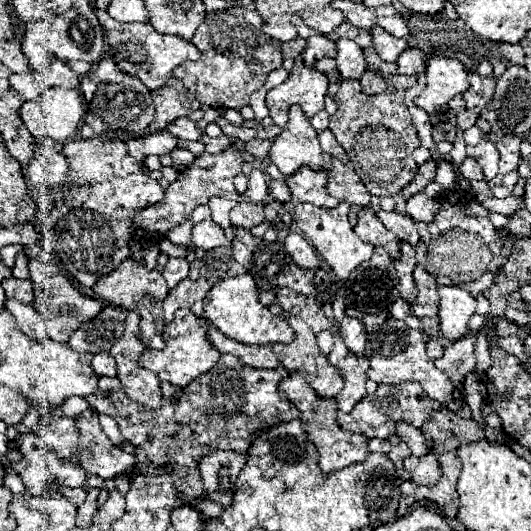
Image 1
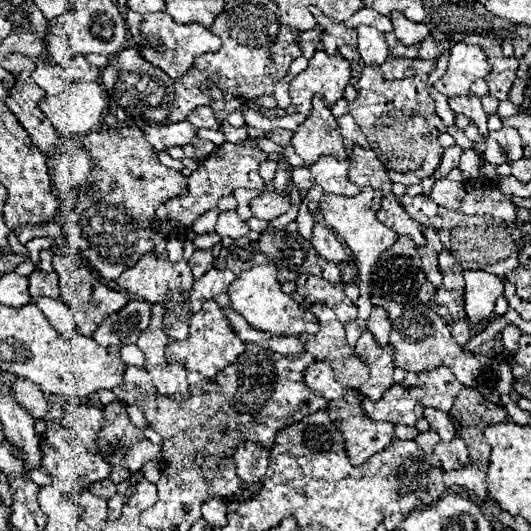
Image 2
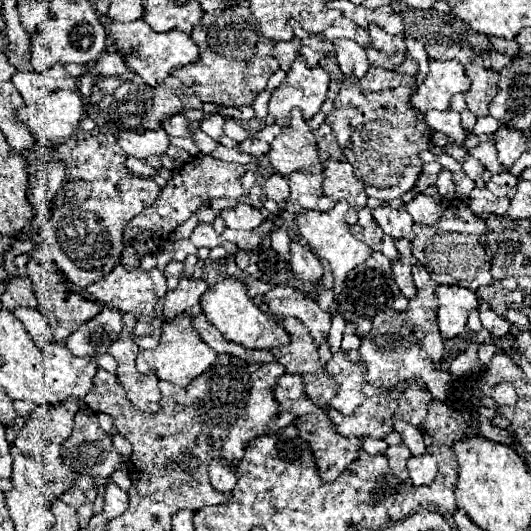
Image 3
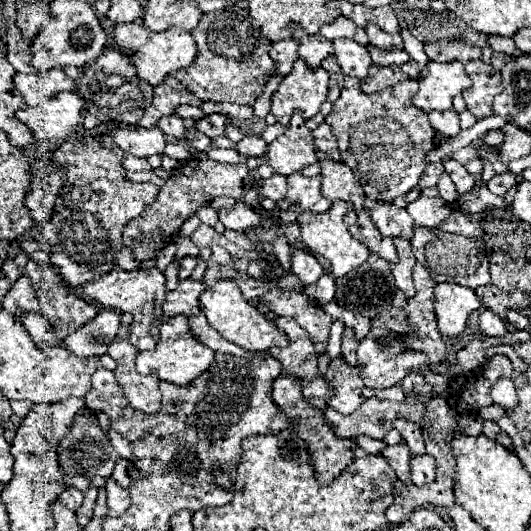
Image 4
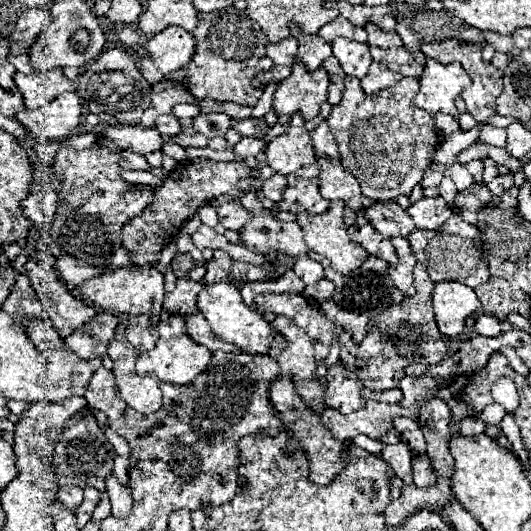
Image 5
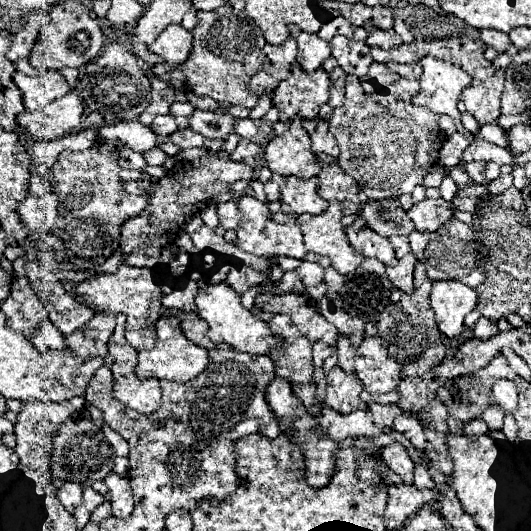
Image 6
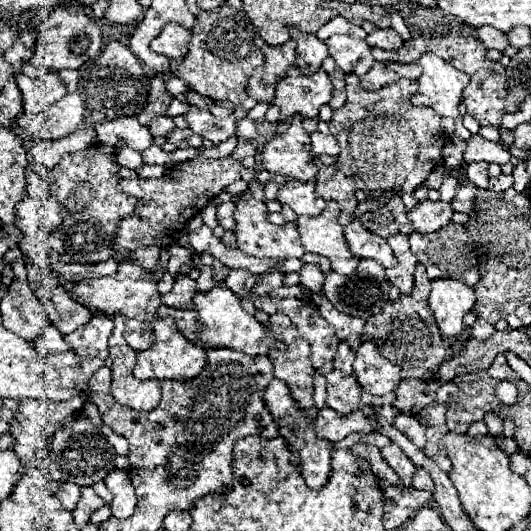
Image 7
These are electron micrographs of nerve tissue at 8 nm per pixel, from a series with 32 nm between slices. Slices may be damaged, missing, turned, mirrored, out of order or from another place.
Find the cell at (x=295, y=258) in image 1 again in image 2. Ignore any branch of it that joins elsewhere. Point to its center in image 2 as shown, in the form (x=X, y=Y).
(x=325, y=241)

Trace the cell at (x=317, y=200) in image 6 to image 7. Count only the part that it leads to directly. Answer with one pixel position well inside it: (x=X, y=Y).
(x=300, y=196)

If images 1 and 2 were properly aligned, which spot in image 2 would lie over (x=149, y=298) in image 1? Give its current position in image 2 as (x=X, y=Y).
(x=175, y=289)

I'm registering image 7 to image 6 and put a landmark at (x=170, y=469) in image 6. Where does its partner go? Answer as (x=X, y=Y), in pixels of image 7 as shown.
(x=170, y=469)

